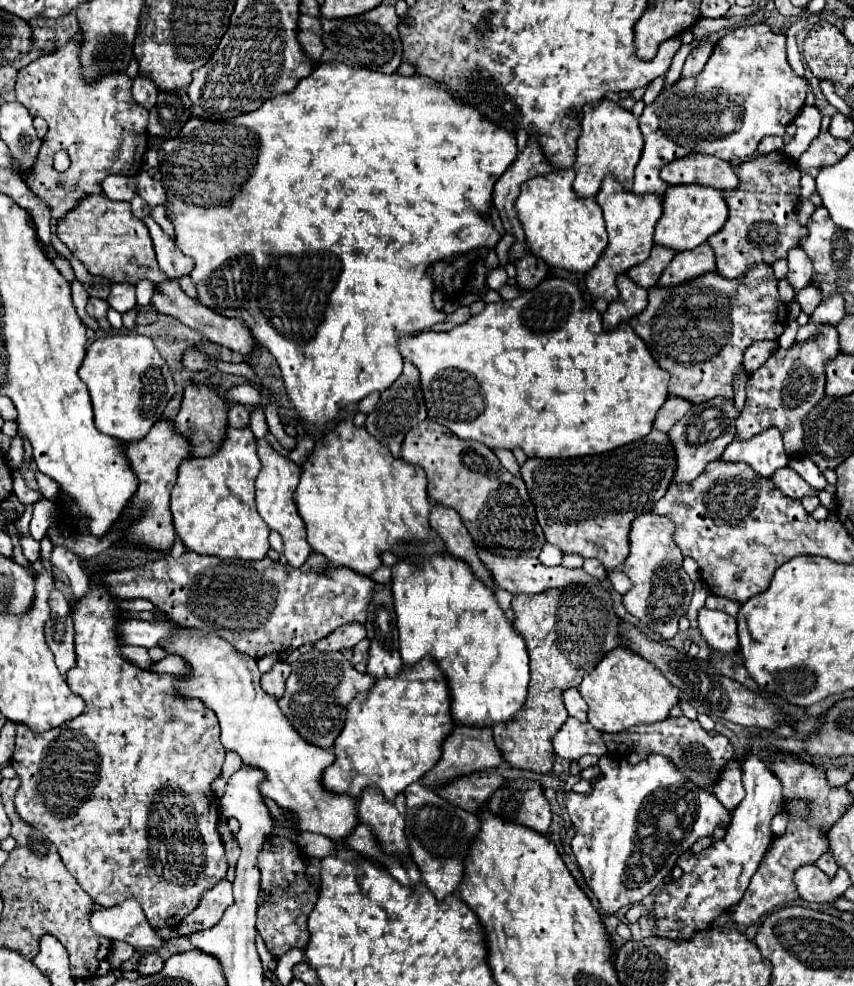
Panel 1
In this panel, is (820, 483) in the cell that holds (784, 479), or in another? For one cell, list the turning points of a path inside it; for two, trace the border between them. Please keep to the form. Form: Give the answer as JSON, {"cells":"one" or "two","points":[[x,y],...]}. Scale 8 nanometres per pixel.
{"cells":"two","points":[[788,465],[795,472],[798,472],[807,484],[810,484],[816,491],[819,491]]}

